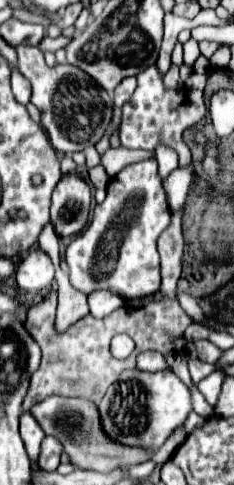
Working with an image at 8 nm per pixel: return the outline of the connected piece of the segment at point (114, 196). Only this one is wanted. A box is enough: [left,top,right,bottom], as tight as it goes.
[66,160,170,300]

